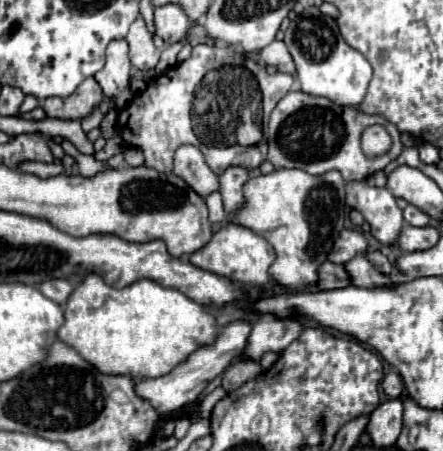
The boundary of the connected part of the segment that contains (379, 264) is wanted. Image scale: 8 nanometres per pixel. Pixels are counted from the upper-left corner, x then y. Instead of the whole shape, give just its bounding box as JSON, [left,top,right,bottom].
[366,250,392,274]

